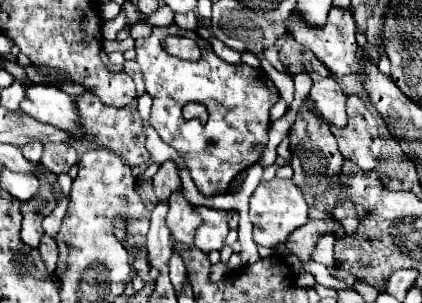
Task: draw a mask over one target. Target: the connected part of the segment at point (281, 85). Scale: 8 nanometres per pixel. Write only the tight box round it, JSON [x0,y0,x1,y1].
[261,58,295,108]

